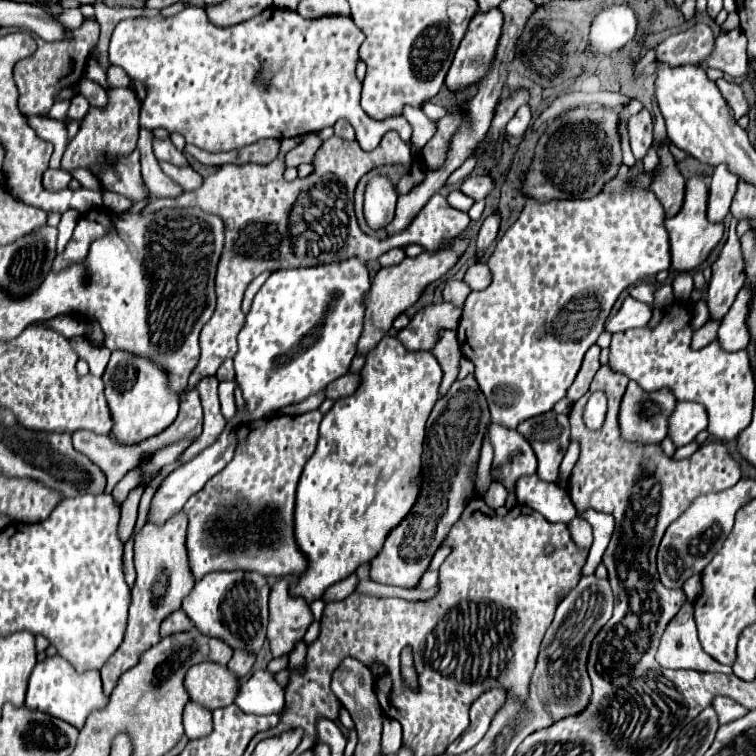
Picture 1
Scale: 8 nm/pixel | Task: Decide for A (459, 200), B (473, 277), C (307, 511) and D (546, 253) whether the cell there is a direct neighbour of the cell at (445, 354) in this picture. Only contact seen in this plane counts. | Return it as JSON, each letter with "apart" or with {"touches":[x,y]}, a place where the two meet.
{"A":"apart","B":"apart","C":{"touches":[439,366]},"D":{"touches":[458,343]}}

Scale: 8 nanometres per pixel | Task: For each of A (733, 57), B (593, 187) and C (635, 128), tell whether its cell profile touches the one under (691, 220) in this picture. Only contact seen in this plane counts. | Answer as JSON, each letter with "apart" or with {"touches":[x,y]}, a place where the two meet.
{"A":"apart","B":"apart","C":"apart"}

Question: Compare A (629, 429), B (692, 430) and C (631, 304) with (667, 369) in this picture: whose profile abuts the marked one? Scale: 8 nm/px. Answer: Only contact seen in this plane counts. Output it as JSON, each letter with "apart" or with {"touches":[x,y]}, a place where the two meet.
{"A":{"touches":[654,390]},"B":{"touches":[701,404]},"C":{"touches":[630,328]}}

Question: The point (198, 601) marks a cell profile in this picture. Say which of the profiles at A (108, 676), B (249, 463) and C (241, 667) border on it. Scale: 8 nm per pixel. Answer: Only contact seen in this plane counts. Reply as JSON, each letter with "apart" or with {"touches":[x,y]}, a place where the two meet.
{"A":{"touches":[187,595]},"B":{"touches":[232,570]},"C":{"touches":[245,651]}}

